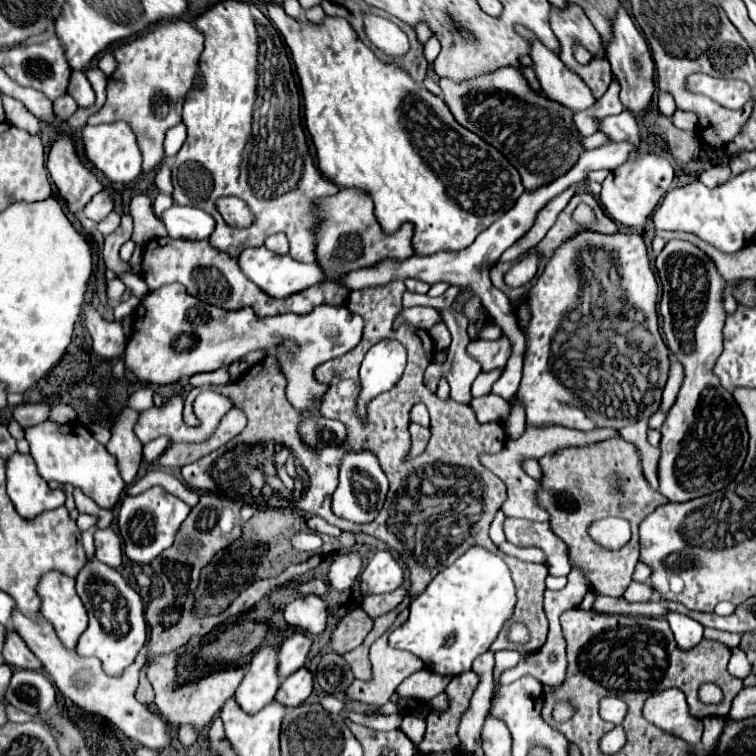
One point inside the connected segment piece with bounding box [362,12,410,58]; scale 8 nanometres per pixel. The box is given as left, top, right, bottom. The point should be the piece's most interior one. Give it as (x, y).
(383, 33)

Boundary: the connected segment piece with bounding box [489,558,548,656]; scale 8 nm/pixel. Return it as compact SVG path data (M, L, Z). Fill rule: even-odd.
M514 558L514 564L508 564L508 566L510 566L512 576L522 576L522 581L514 581L517 587L517 602L514 608L513 616L511 620L505 624L503 630L499 633L489 650L495 653L503 649L516 648L514 644L510 644L510 642L508 642L507 633L513 622L521 622L528 627L530 640L524 646L518 646L518 652L520 652L522 656L526 656L526 654L530 654L530 652L534 652L537 651L538 648L542 648L542 645L546 641L548 633L548 621L543 610L543 594L546 590L545 580L548 576L548 568L546 568L546 564L523 562L522 560L518 560L518 558ZM519 585L522 588L519 588Z

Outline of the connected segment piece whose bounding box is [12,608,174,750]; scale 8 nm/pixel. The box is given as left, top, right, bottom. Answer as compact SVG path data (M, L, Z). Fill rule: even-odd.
M14 608L12 612L12 622L14 622L14 630L24 638L24 642L28 644L28 648L34 652L34 656L42 662L44 672L52 678L52 682L56 684L56 688L70 698L74 704L78 704L80 708L84 708L90 714L102 716L108 722L112 722L116 728L120 728L122 732L126 732L128 738L136 740L138 744L146 746L146 748L156 748L156 750L164 750L172 744L174 740L174 732L170 730L170 726L164 722L164 718L152 714L144 704L140 704L134 698L134 690L138 686L138 674L144 662L144 654L148 652L147 640L136 658L136 662L126 668L122 672L122 676L110 676L104 672L102 662L98 658L82 658L78 656L74 650L68 650L60 640L58 634L54 632L54 626L42 616L38 614L36 620L24 616L22 612L18 612Z

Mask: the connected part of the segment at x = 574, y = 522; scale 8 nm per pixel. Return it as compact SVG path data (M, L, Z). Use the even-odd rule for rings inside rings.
M610 438L592 446L566 448L556 454L546 454L538 460L538 464L542 468L542 480L536 504L548 512L548 522L554 534L564 538L570 546L572 566L582 568L582 572L590 576L594 592L620 598L632 582L632 572L638 564L638 524L644 516L668 500L648 486L642 476L636 448L622 438ZM606 516L620 516L632 526L630 542L616 552L598 546L586 532L594 520Z

